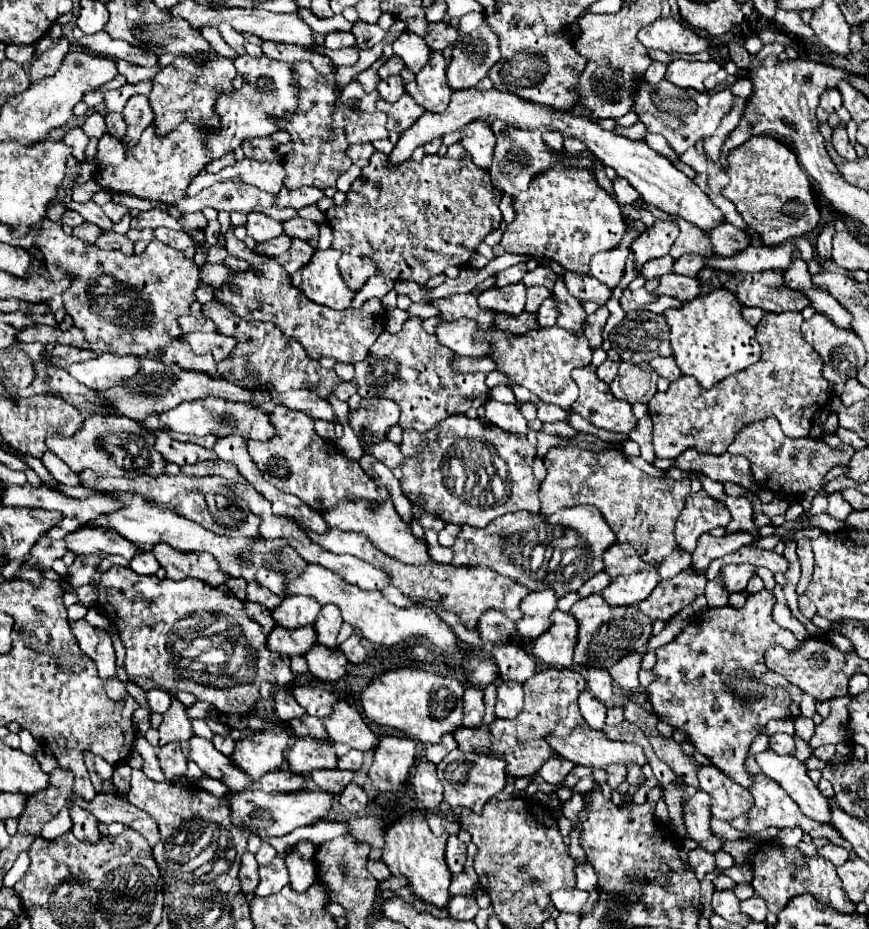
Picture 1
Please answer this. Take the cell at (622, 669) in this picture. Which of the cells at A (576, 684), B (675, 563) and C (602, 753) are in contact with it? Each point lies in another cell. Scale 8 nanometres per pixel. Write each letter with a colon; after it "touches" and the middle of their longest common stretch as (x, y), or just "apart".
A: apart
B: apart
C: apart

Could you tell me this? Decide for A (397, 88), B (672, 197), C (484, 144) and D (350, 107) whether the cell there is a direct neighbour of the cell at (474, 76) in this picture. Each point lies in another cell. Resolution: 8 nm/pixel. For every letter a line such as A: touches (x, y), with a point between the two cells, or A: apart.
A: apart
B: touches (464, 88)
C: apart
D: apart

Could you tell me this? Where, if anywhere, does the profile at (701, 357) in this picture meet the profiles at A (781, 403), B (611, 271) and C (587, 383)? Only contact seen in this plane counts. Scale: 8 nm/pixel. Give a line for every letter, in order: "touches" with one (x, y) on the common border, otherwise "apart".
A: touches (730, 374)
B: apart
C: apart

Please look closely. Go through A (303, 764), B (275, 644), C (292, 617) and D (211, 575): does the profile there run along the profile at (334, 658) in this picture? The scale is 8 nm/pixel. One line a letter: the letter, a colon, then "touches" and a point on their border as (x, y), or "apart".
A: apart
B: touches (309, 647)
C: apart
D: apart

